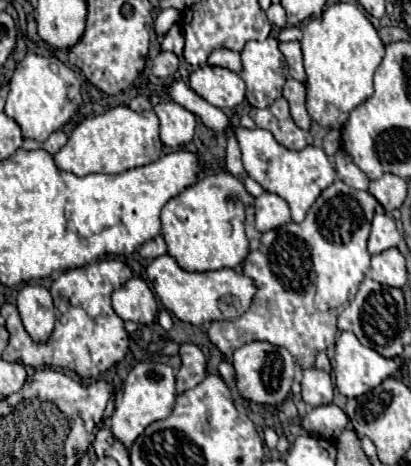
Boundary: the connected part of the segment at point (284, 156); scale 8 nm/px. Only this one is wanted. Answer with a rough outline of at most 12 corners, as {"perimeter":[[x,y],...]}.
{"perimeter":[[236,127],[246,173],[300,223],[336,179],[324,149]]}

